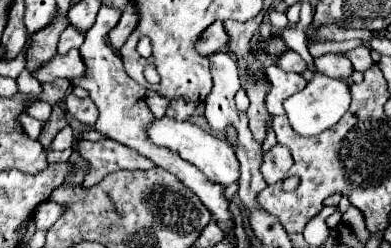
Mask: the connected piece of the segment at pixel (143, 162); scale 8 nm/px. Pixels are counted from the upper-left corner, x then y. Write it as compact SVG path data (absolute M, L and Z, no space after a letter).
M111 139L79 141L73 149L89 165L83 187L93 187L105 175L121 171L121 169L151 169L151 167L155 167L149 159L141 157L137 151L125 147L117 141L111 141Z

